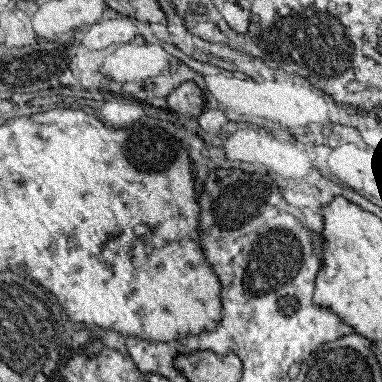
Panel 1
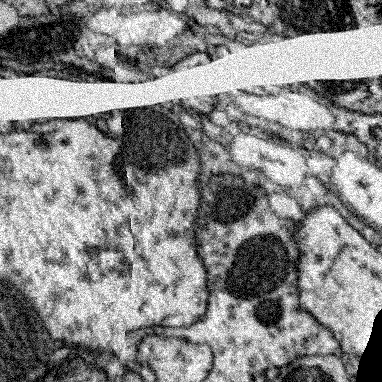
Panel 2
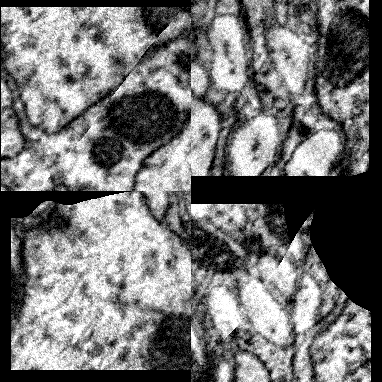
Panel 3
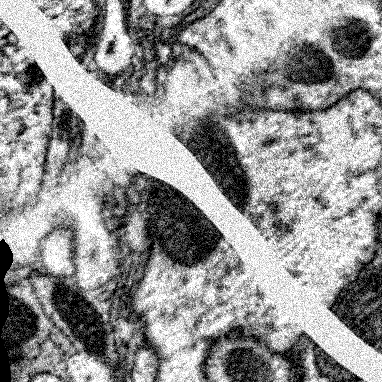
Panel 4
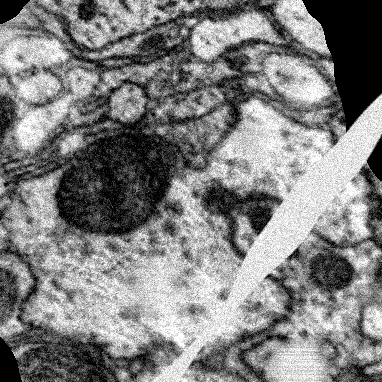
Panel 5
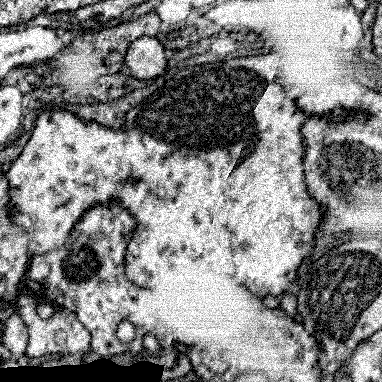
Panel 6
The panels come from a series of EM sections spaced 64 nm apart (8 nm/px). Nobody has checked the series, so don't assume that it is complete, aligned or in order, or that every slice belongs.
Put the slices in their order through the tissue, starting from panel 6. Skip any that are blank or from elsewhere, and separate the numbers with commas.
6, 5, 4, 3, 2, 1

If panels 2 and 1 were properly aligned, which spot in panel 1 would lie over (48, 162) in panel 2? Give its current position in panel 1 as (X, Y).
(50, 152)

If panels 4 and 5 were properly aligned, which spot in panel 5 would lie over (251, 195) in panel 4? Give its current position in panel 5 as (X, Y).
(132, 230)

